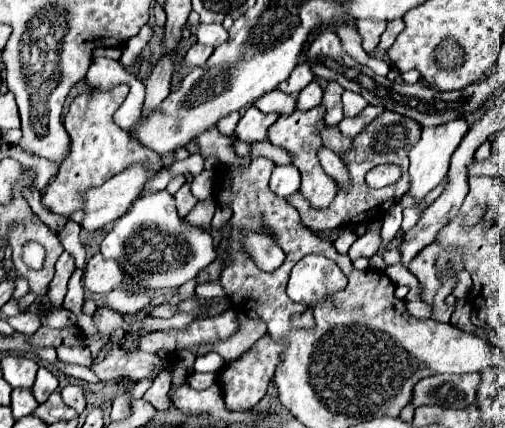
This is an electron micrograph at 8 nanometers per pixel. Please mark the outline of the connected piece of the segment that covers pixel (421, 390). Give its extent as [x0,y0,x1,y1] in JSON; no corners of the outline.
[412,374,480,408]

